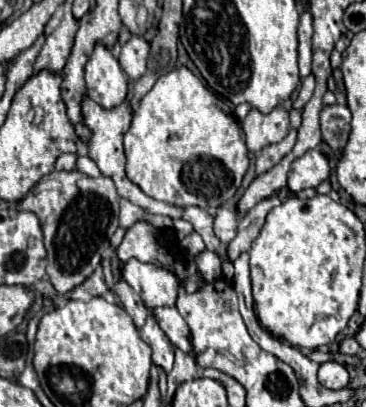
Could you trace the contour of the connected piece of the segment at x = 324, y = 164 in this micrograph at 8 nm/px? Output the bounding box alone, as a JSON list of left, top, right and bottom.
[288,149,330,193]

